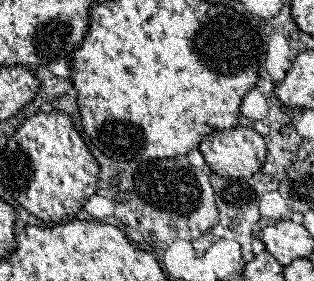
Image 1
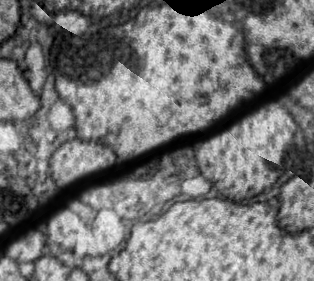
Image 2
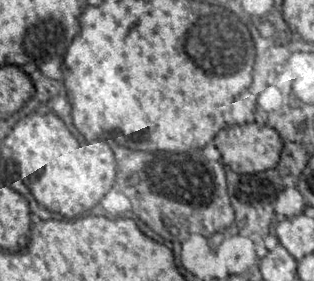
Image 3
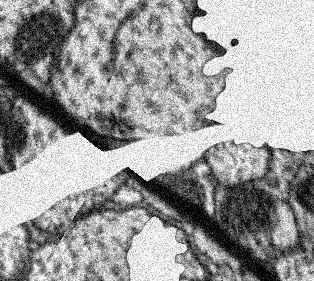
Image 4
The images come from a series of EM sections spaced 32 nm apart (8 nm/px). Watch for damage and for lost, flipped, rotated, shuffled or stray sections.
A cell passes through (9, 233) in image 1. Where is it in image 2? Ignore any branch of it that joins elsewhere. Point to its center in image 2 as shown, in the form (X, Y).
(309, 201)

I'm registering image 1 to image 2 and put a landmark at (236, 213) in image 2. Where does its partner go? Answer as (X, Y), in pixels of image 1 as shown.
(57, 236)

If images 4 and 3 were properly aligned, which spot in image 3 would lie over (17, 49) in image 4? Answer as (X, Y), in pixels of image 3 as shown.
(25, 51)

